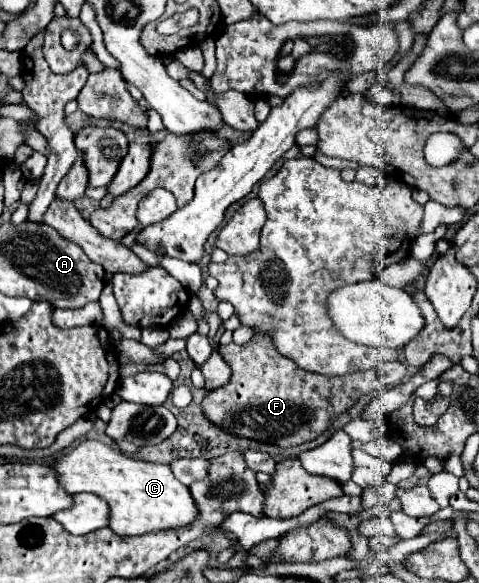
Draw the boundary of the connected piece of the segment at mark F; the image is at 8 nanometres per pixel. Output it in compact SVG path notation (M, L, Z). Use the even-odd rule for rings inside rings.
M257 333L245 345L219 345L217 351L225 363L231 365L231 379L227 385L211 391L205 397L203 411L207 419L235 435L275 443L279 447L301 445L315 439L363 393L371 393L387 385L397 385L405 377L405 365L399 361L381 363L373 369L341 377L309 373L299 369L289 357L281 355L269 333Z

